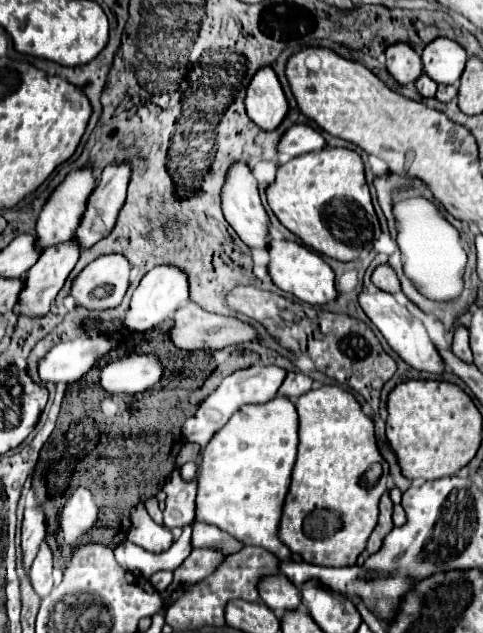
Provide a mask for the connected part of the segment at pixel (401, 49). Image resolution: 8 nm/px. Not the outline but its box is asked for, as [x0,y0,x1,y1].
[386,42,422,86]

